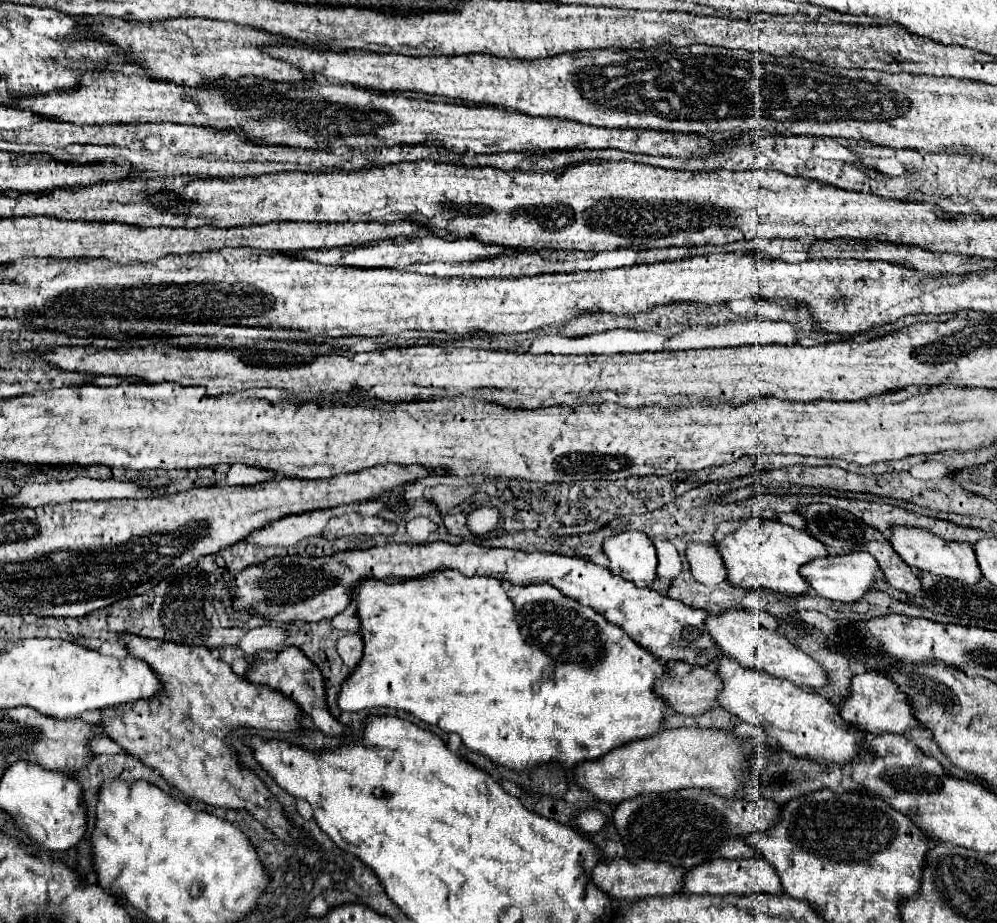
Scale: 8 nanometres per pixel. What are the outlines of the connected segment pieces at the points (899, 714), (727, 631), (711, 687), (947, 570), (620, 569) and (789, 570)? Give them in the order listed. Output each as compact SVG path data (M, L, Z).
M865 672L865 674L853 676L851 694L841 706L841 716L847 722L857 724L857 728L863 730L869 738L887 734L887 732L905 734L909 730L921 730L921 722L913 718L913 706L909 706L909 698L901 694L901 688L897 688L893 680L889 680L879 672Z
M727 610L723 614L709 616L707 628L709 628L709 634L713 636L713 640L721 646L721 652L727 658L737 660L745 668L763 670L775 678L785 678L803 690L821 690L831 684L829 674L825 672L825 668L819 662L815 662L809 654L805 654L801 648L791 644L783 634L771 632L763 624L759 624L759 620L755 618L753 612Z
M667 662L665 664L669 670L669 676L657 680L655 690L667 700L667 704L687 716L701 716L713 708L717 708L717 694L721 692L721 676L717 670L707 668L707 666L693 666L687 662Z
M893 526L893 536L891 536L891 546L893 550L915 570L921 572L931 572L941 578L953 578L961 580L965 584L977 584L981 580L981 570L977 566L975 550L969 544L957 544L957 542L947 542L927 530L921 528L907 528L907 526Z
M621 532L607 538L603 552L611 562L611 572L639 586L657 580L657 550L643 532Z
M749 518L741 520L737 532L725 536L717 542L717 550L725 560L729 582L733 586L741 586L743 590L763 588L773 590L783 596L803 596L809 594L809 584L801 578L803 562L811 562L813 558L829 556L827 546L821 546L817 538L811 534L781 524L777 520L763 520L763 518Z

